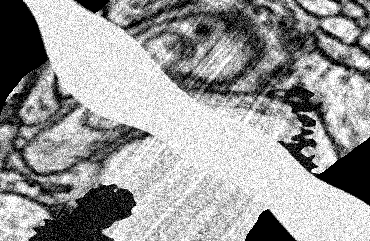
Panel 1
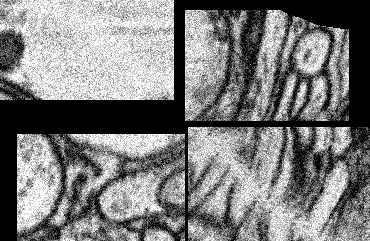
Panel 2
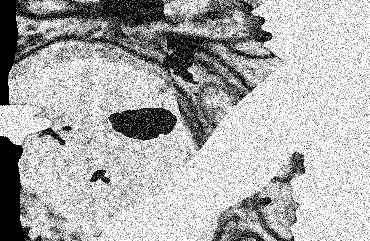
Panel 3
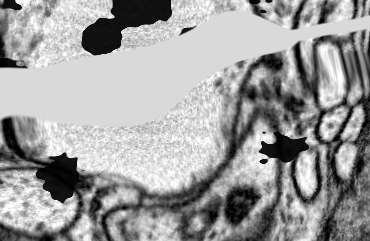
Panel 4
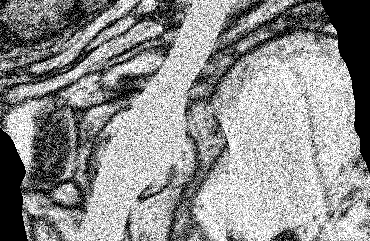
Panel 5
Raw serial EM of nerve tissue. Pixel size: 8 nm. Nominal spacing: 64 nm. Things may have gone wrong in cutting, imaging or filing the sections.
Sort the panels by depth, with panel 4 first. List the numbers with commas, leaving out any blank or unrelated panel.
4, 1, 3, 2, 5

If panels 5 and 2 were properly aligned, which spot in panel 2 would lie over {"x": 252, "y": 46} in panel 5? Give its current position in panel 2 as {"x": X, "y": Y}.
{"x": 222, "y": 74}

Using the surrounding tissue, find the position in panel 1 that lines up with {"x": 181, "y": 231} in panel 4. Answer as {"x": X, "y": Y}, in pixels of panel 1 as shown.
{"x": 95, "y": 120}

